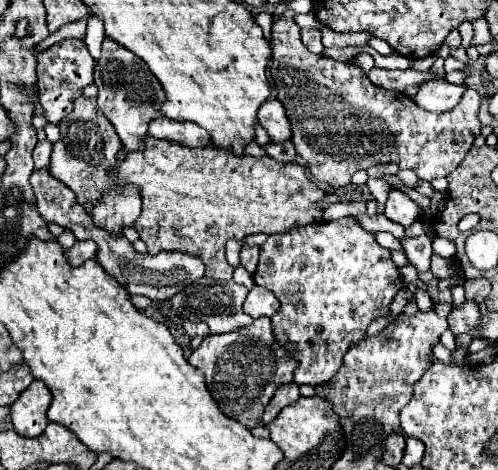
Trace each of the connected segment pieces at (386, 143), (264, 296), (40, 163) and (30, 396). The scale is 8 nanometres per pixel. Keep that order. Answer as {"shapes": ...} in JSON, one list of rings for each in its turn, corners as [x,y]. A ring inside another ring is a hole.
{"shapes":[[[[279,18],[273,22],[271,50],[271,78],[277,88],[277,100],[285,106],[291,122],[291,142],[295,144],[297,154],[307,162],[311,174],[321,184],[329,184],[333,188],[345,186],[351,182],[355,170],[367,170],[379,162],[397,162],[399,168],[413,170],[425,182],[431,182],[439,176],[449,176],[463,162],[467,150],[471,150],[473,140],[481,130],[481,122],[477,118],[477,90],[467,88],[463,100],[459,100],[451,112],[427,112],[401,92],[375,88],[375,84],[371,84],[371,80],[367,80],[367,76],[355,64],[335,62],[331,58],[307,52],[299,38],[299,26],[293,18]]],[[[253,286],[243,304],[243,312],[247,312],[251,318],[273,316],[277,310],[279,310],[279,300],[263,286]]],[[[41,140],[37,142],[35,150],[33,150],[33,160],[35,160],[35,170],[45,168],[49,164],[49,156],[51,156],[51,148],[53,144],[49,140]]],[[[33,380],[31,386],[11,404],[11,422],[21,436],[35,438],[43,434],[47,420],[47,408],[51,404],[51,390],[45,382]]]]}

